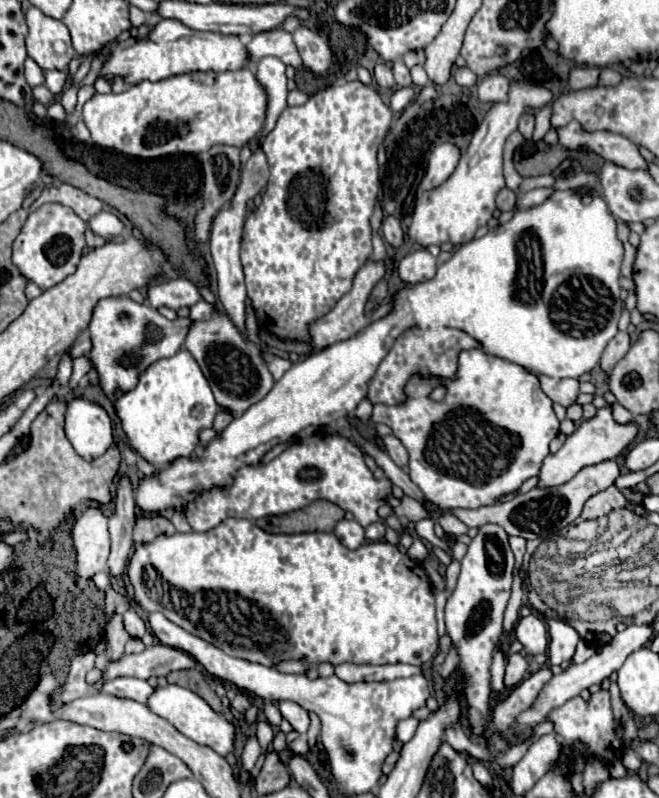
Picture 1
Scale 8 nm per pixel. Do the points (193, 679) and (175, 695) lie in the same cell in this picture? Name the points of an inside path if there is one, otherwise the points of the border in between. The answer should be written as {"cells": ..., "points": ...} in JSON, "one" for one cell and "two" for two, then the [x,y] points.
{"cells":"two","points":[[168,683],[178,684],[183,686],[183,688],[188,688],[191,692],[195,692],[215,712],[223,715]]}

